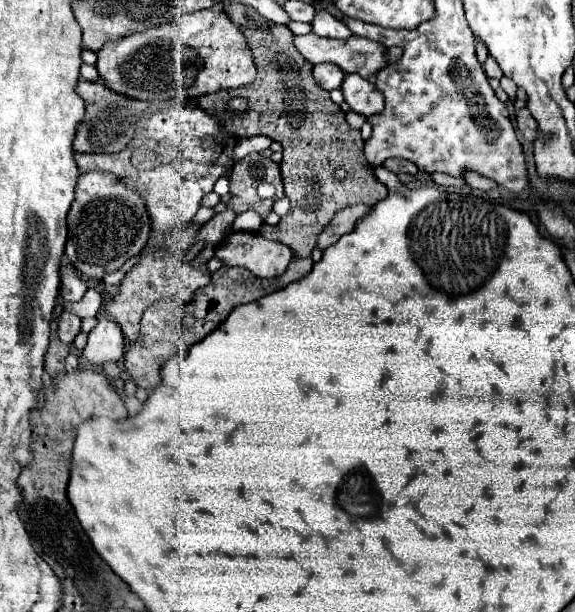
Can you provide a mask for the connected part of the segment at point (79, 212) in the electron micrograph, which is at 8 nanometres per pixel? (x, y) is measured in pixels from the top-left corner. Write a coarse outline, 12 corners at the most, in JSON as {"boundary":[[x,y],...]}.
{"boundary":[[79,174],[67,258],[101,280],[147,244],[141,196]]}

